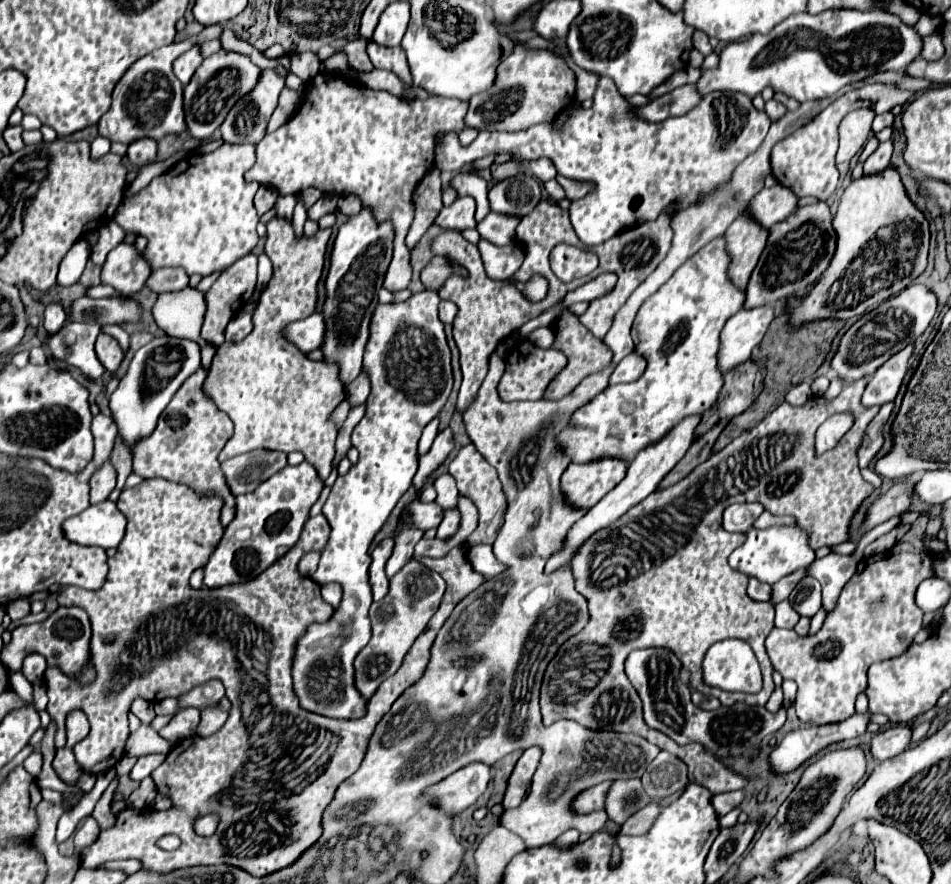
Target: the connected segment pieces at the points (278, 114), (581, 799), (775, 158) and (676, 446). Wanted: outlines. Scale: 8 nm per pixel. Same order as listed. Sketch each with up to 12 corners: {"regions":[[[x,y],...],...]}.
{"regions":[[[281,91],[267,133],[279,129],[295,113],[303,97],[301,91]],[[613,781],[585,789],[571,801],[575,815],[603,809],[607,789]],[[865,85],[773,147],[772,174],[797,197],[827,201],[839,181],[839,121],[913,93]],[[687,417],[631,461],[625,479],[567,533],[545,573],[655,491],[693,443]]]}

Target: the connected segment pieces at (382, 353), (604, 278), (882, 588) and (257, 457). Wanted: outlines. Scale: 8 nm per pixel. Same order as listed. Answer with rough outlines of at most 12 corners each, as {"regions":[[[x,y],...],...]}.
{"regions":[[[439,295],[381,303],[359,461],[331,487],[311,577],[343,601],[297,645],[301,707],[357,719],[369,545],[453,387]],[[603,273],[567,293],[563,303],[593,301],[611,293],[616,274]],[[899,541],[865,557],[815,635],[773,629],[797,717],[855,713],[867,669],[923,627],[933,557]],[[271,449],[241,453],[221,463],[233,495],[255,491],[287,465]]]}

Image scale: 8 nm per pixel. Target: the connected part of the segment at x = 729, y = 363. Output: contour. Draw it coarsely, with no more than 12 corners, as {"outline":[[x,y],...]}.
{"outline":[[773,307],[741,309],[725,323],[717,365],[721,373],[751,357]]}

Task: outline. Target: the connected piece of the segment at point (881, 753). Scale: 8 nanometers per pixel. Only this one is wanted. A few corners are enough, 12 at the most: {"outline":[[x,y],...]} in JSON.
{"outline":[[909,725],[885,727],[871,739],[875,761],[909,745]]}

